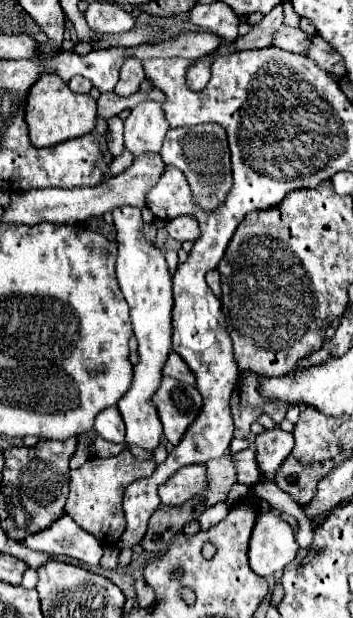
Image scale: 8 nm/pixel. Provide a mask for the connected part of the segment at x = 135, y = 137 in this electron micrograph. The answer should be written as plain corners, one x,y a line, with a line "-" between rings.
140,102
124,120
124,146
134,158
146,152
160,152
168,128
158,102

